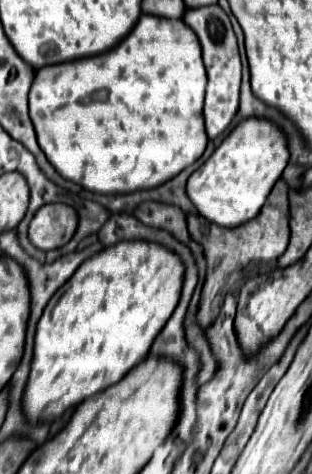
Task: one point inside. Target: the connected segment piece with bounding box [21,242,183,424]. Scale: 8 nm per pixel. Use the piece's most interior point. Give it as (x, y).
(107, 315)

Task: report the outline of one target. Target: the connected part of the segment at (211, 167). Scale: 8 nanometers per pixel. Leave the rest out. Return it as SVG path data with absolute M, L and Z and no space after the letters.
M247 118L221 142L211 158L187 180L187 196L195 210L209 222L233 228L257 216L273 184L279 180L289 160L285 136L267 120Z

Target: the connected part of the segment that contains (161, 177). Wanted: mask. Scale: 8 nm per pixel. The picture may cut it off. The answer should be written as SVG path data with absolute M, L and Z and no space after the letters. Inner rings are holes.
M141 14L131 34L113 50L37 70L29 92L29 114L41 150L65 180L97 194L131 194L165 184L201 158L207 146L203 126L205 84L202 49L193 30L183 20ZM97 90L107 90L107 98L93 100Z

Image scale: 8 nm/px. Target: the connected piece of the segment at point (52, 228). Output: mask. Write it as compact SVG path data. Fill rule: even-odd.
M45 204L41 206L31 224L29 240L35 248L49 252L65 246L77 228L77 212L65 204Z

